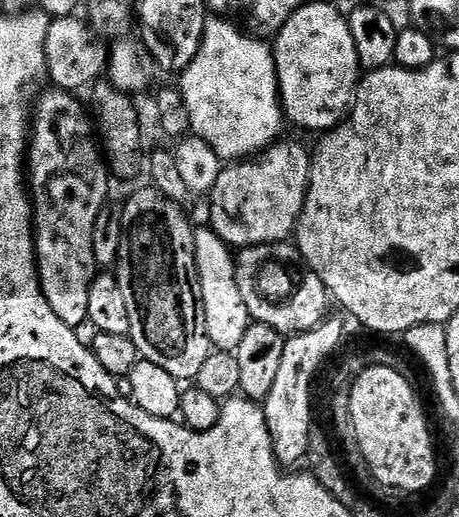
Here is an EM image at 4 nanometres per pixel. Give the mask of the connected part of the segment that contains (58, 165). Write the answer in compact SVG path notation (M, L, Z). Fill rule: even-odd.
M48 90L42 99L37 99L32 110L25 171L34 208L34 252L38 255L38 279L42 285L42 295L44 300L48 300L48 308L52 308L52 312L56 312L64 324L74 327L88 318L88 292L92 292L94 277L100 272L98 254L94 251L94 225L106 206L112 175L87 103L85 106L78 99L81 97L69 90Z

